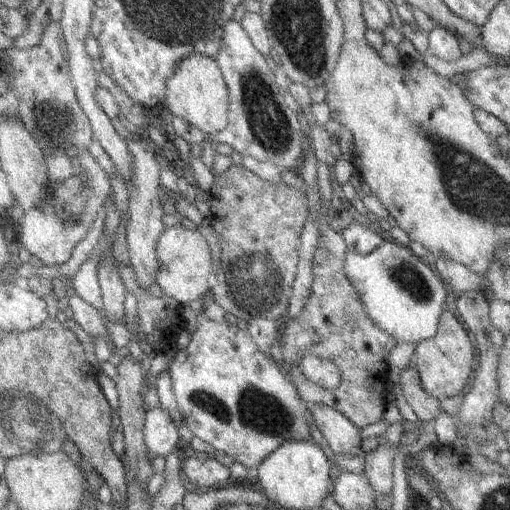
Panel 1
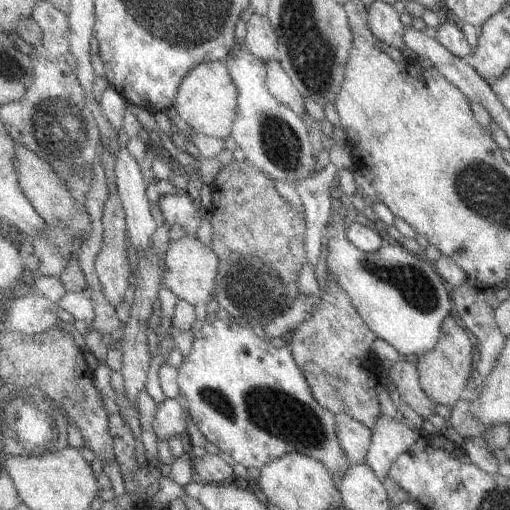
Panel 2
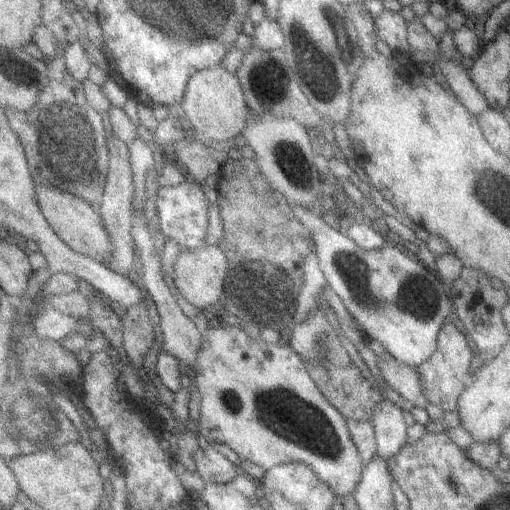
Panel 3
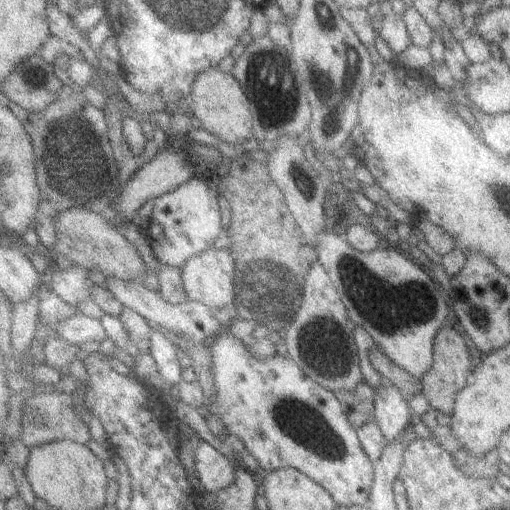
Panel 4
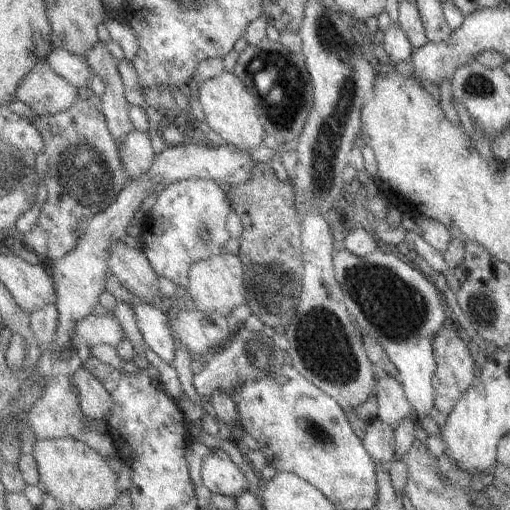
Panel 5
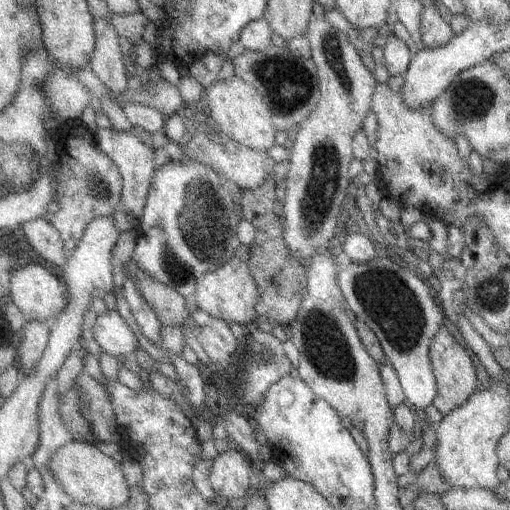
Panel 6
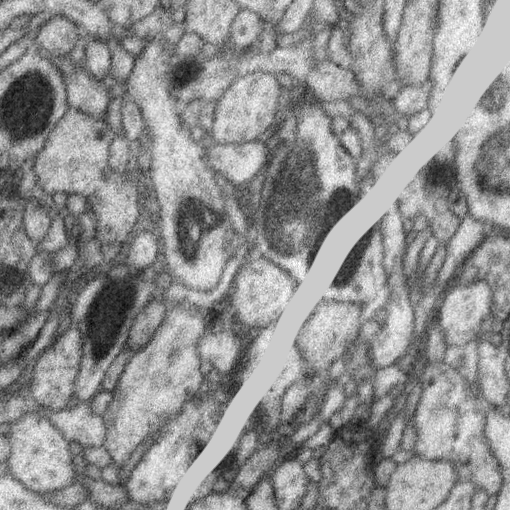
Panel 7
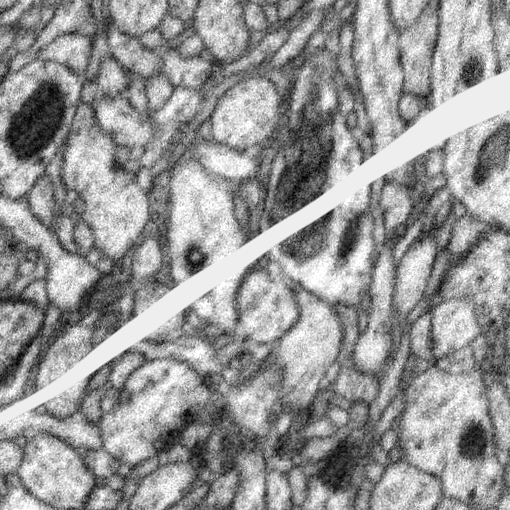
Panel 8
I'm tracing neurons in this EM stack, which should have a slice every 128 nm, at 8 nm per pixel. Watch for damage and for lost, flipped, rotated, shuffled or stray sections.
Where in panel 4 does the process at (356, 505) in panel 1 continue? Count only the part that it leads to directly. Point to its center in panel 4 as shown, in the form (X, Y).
(386, 470)

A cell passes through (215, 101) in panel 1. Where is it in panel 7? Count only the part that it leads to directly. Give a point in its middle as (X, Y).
(245, 112)

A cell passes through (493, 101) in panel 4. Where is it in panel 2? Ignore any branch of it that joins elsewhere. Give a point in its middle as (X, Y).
(505, 39)

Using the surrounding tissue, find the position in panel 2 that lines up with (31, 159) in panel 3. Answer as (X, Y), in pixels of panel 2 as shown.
(31, 159)

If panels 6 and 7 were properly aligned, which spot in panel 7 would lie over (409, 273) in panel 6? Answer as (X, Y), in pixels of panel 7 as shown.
(93, 269)

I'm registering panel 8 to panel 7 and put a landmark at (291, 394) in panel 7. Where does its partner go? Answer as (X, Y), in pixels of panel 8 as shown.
(285, 396)

